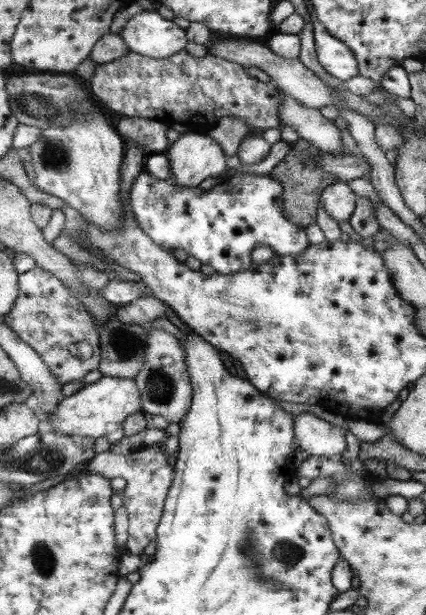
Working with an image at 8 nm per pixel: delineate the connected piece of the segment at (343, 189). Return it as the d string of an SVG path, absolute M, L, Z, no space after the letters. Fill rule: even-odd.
M334 181L322 191L321 202L323 209L334 220L348 221L358 201L358 196L351 190L347 182Z

